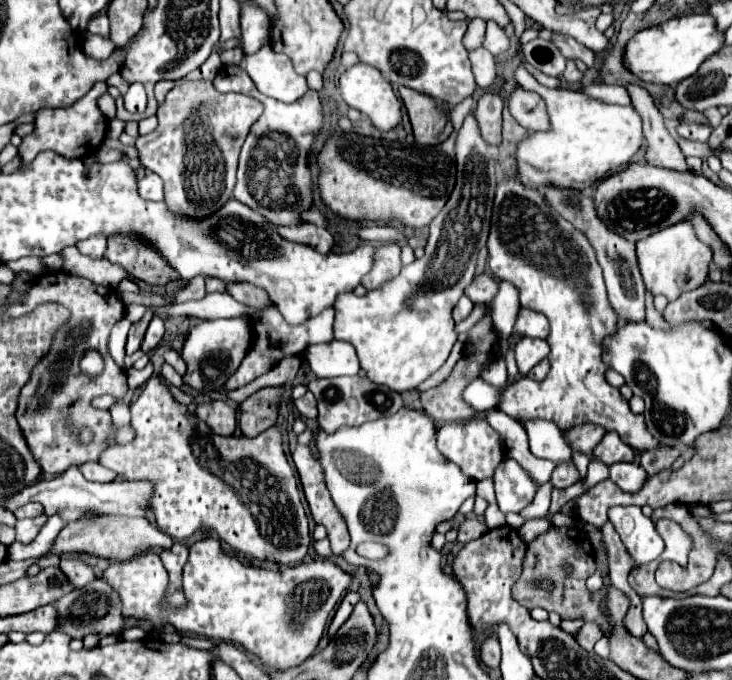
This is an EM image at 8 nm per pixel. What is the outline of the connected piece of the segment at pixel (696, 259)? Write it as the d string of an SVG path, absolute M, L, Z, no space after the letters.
M679 222L675 226L669 226L661 232L655 232L653 236L647 236L645 240L637 242L637 260L639 268L645 280L645 286L657 296L663 294L669 300L677 300L683 292L695 290L697 286L705 284L709 280L709 266L713 260L713 252L709 244L701 242L695 234L693 224Z

